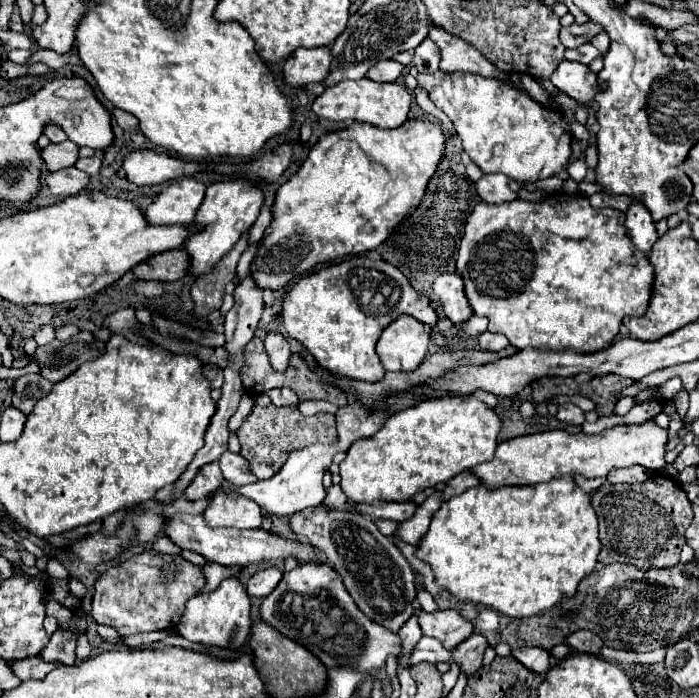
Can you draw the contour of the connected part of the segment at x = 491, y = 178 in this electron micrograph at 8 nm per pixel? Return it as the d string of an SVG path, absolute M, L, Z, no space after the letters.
M502 173L482 175L482 179L476 181L476 191L486 203L504 203L516 199L516 193L508 187L508 177Z

